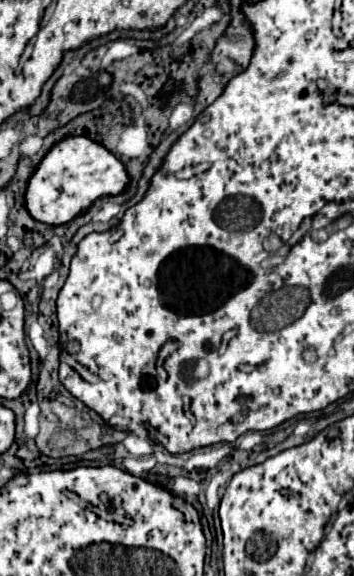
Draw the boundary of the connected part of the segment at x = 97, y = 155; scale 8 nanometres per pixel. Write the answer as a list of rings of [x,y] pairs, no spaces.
[[[67,137],[51,147],[29,179],[27,209],[41,223],[63,225],[83,215],[99,197],[119,195],[127,185],[129,173],[111,151],[87,137]]]

